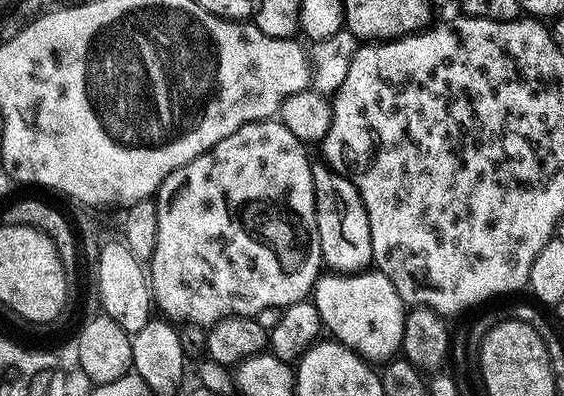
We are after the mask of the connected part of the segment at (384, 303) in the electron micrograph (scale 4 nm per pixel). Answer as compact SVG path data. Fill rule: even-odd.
M357 271L351 275L321 275L317 277L314 286L314 304L320 316L321 326L328 329L333 338L339 339L347 349L363 357L369 363L387 362L397 356L403 343L403 325L406 313L405 302L401 301L396 289L386 279L384 273L379 271ZM352 311L352 323L345 323L348 313Z

